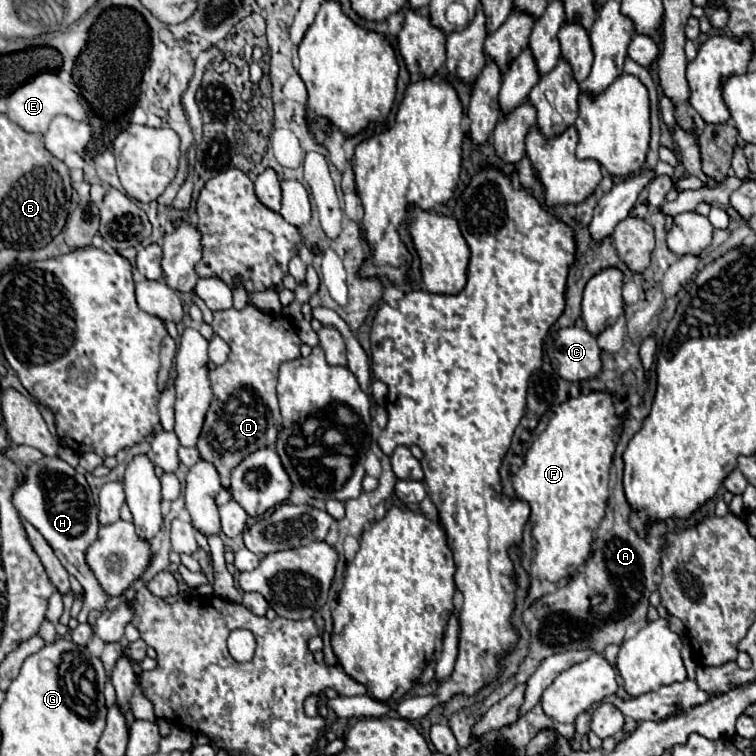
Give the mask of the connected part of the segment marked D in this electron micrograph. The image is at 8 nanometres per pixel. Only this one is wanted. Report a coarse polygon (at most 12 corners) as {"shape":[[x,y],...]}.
{"shape":[[254,308],[214,312],[228,360],[198,440],[222,486],[282,424],[278,366],[296,324]]}

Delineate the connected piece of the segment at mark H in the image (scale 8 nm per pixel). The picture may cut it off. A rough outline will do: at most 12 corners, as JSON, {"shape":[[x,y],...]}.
{"shape":[[60,458],[26,468],[16,510],[84,588],[84,612],[110,596],[86,564],[98,510]]}

